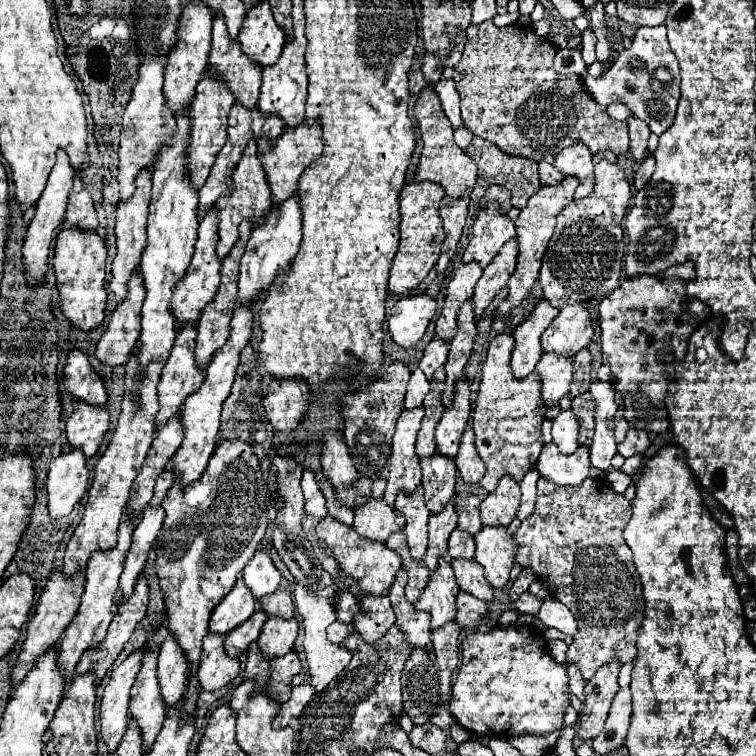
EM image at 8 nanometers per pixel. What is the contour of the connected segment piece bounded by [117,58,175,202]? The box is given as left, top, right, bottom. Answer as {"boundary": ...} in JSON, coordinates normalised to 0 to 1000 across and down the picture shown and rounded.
{"boundary":[[[205,77],[184,90],[184,106],[176,116],[176,127],[163,151],[157,190],[157,265],[168,265],[179,251],[179,233],[189,222],[200,225],[200,212],[205,212],[205,201],[210,201],[210,190],[221,190],[221,180],[231,175],[231,156],[216,132],[216,95],[218,77]]]}

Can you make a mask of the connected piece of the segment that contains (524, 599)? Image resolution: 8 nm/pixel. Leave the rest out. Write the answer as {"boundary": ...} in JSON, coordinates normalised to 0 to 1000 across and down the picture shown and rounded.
{"boundary":[[[694,783],[684,796],[679,796],[679,804],[684,807],[684,810],[689,810],[689,812],[702,812],[702,815],[710,815],[710,810],[713,810],[713,804],[716,804],[716,791],[710,791],[710,788],[705,788],[702,783]]]}

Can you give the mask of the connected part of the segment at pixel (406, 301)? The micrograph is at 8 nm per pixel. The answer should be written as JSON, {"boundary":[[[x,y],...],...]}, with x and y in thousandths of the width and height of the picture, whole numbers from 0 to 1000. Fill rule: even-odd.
{"boundary":[[[552,389],[525,397],[517,405],[512,423],[517,450],[533,460],[549,458],[560,447],[570,421],[575,418],[575,410],[578,399],[565,389]]]}

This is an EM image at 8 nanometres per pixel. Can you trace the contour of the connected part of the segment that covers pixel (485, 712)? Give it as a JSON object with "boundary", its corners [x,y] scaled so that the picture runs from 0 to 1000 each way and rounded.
{"boundary":[[[655,828],[649,831],[644,839],[636,839],[636,836],[623,836],[620,841],[615,841],[612,852],[610,852],[610,884],[607,884],[607,892],[604,892],[604,899],[602,899],[602,913],[597,915],[597,929],[594,929],[594,942],[599,944],[599,950],[612,960],[618,963],[620,968],[626,971],[634,971],[634,974],[660,974],[660,976],[673,976],[673,974],[684,974],[684,971],[724,971],[724,968],[731,968],[742,960],[745,955],[745,942],[747,937],[753,934],[753,926],[750,926],[750,915],[753,915],[753,907],[750,907],[753,897],[750,897],[750,881],[747,878],[737,878],[726,862],[724,862],[724,849],[718,844],[718,836],[713,836],[708,828]]]}

